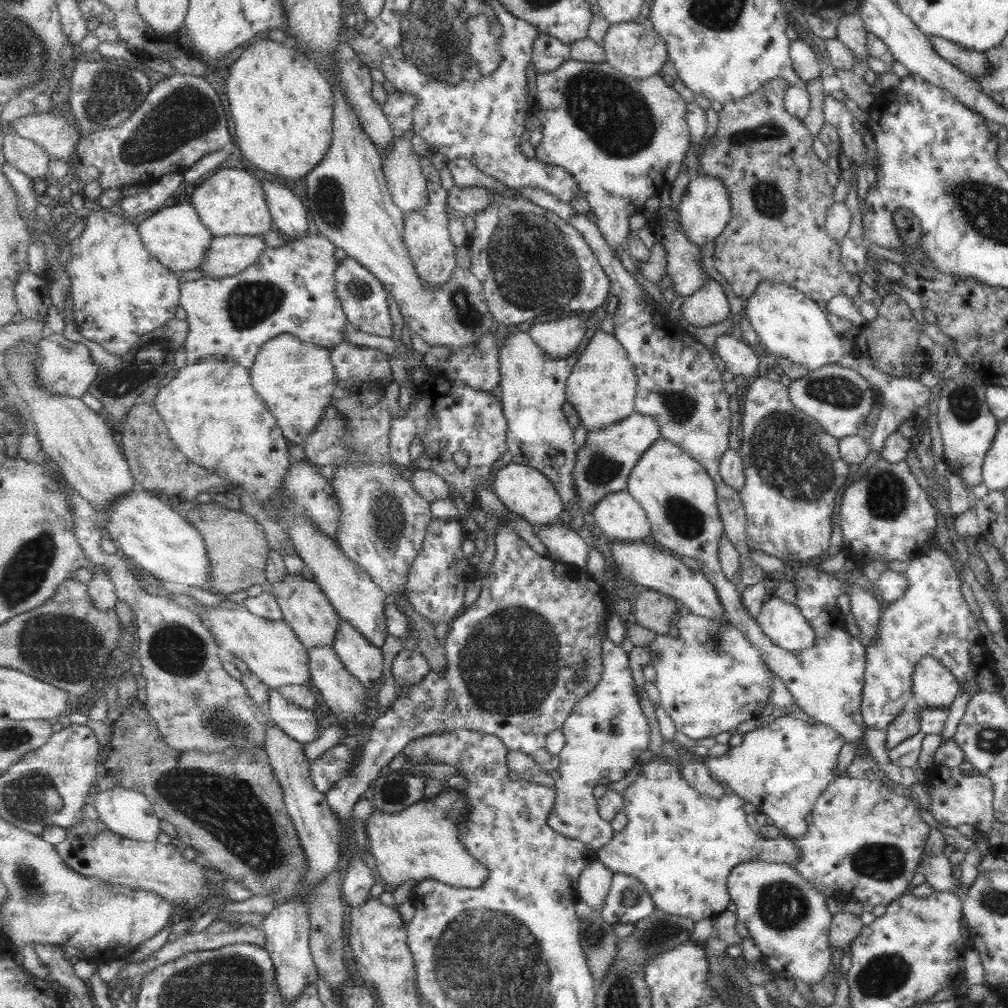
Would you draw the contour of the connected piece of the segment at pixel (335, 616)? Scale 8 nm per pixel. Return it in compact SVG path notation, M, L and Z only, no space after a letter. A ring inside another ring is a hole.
M289 574L282 582L276 582L268 586L274 594L283 612L284 622L288 622L299 634L309 650L313 648L326 648L334 646L340 629L340 616L338 610L332 605L327 593L316 581L307 580L301 575Z

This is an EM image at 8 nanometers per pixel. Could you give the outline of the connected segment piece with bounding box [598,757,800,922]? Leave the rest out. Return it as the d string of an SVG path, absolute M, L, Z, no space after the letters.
M667 757L666 761L655 760L645 764L639 779L632 782L624 796L627 801L625 813L630 817L629 825L624 831L617 832L610 844L599 850L599 859L615 874L634 876L647 884L655 897L657 908L668 914L700 922L704 918L712 918L726 911L731 899L727 880L734 868L747 860L759 858L792 866L799 863L800 852L793 839L783 835L769 839L758 836L746 822L742 796L730 792L715 799L702 794L683 777L683 764L680 760L674 762Z

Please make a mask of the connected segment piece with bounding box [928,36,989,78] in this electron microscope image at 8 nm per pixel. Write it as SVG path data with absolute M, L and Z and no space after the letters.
M937 36L928 37L934 50L950 64L960 68L962 72L978 78L989 71L989 62L983 52L967 49L964 45Z

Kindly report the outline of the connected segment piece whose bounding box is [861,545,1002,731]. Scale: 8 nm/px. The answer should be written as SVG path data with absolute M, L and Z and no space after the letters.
M934 545L927 555L910 561L905 570L905 577L908 581L906 594L896 602L883 605L878 638L874 644L865 646L866 666L861 713L866 727L881 731L888 729L891 722L904 711L908 699L913 696L912 673L914 673L916 663L920 663L920 660L926 656L940 661L944 667L948 668L963 692L967 692L970 696L976 693L999 692L1002 685L1001 678L996 672L993 655L985 647L975 617L963 598L960 586L963 580L958 577L954 562L946 555L946 552L935 549Z

